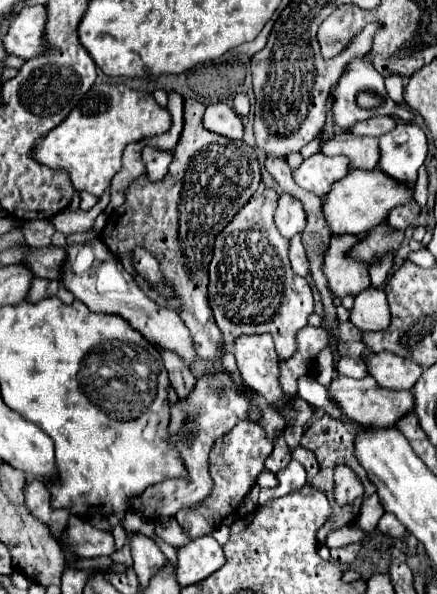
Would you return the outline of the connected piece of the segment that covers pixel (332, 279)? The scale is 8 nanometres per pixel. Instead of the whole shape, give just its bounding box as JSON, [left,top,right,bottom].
[324,233,370,297]

